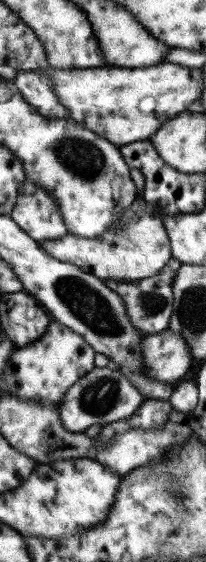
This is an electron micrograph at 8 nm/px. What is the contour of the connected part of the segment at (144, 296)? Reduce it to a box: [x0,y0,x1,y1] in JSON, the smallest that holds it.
[102,257,181,336]

